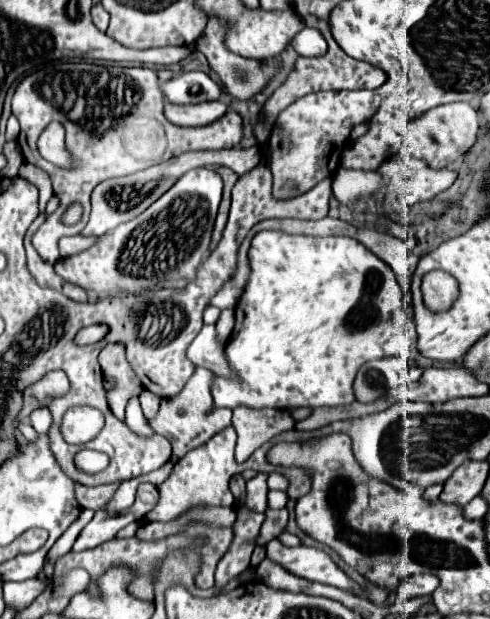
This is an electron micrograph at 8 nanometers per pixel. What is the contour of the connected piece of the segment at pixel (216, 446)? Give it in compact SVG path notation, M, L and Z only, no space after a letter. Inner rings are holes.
M232 427L220 431L200 447L188 451L172 469L170 477L158 487L160 501L158 505L146 515L144 521L170 521L176 519L180 513L190 509L192 505L206 503L206 505L234 505L234 497L228 489L231 477L243 472L242 463L237 463L234 457L236 433Z

